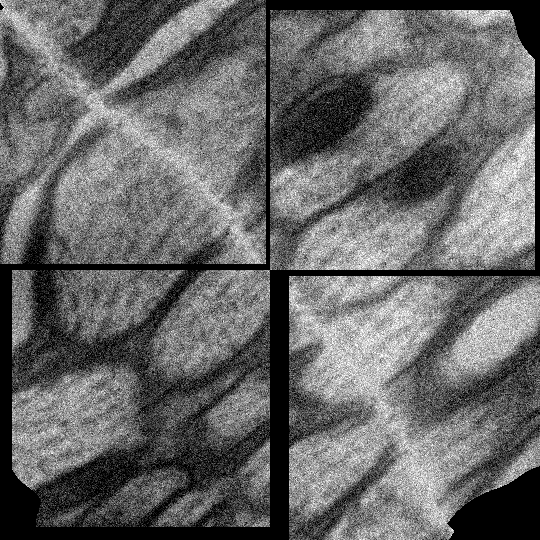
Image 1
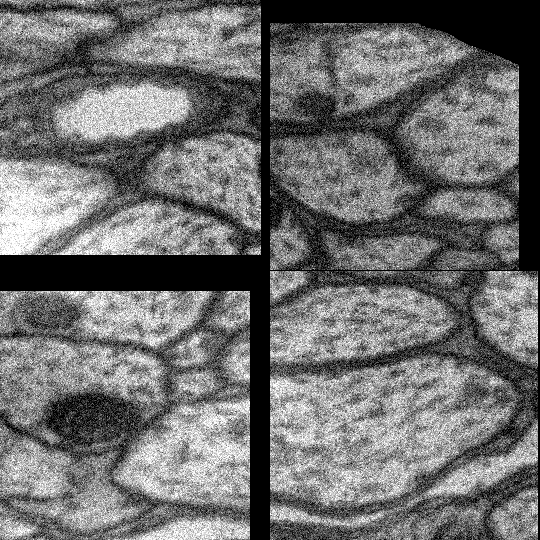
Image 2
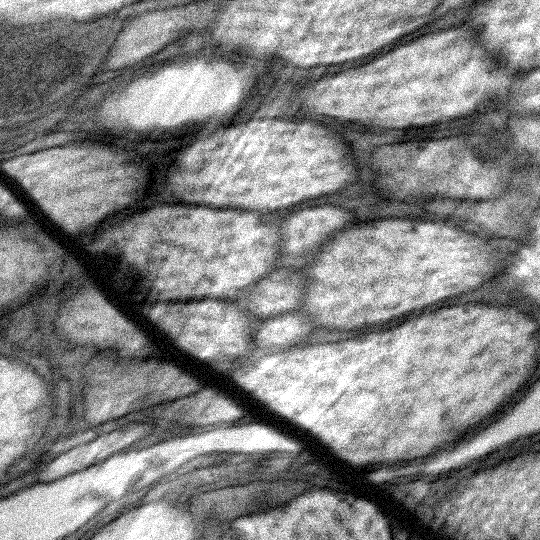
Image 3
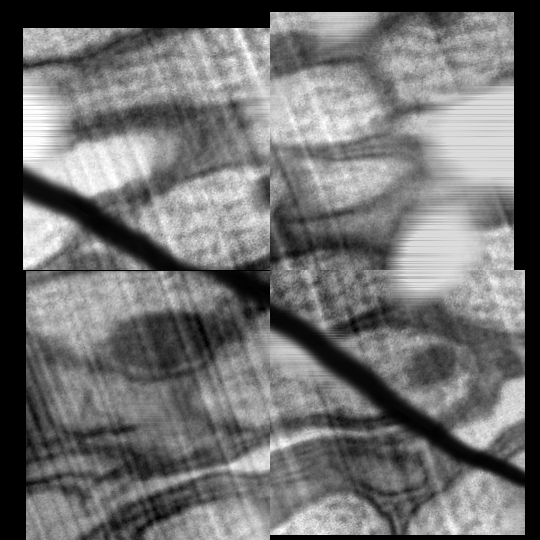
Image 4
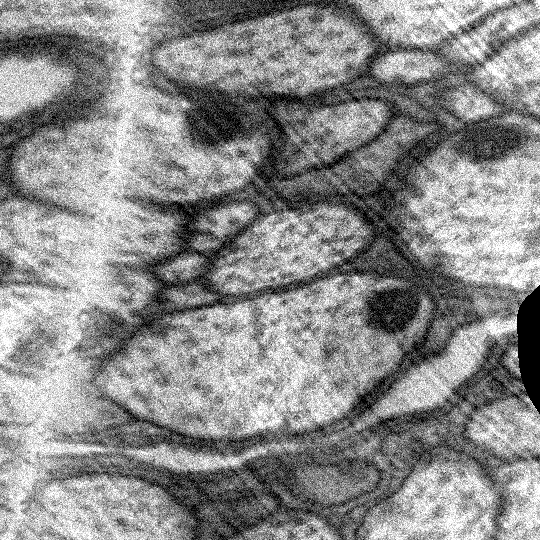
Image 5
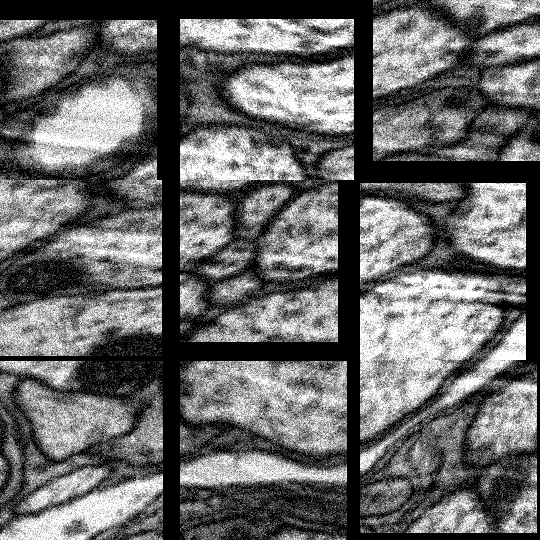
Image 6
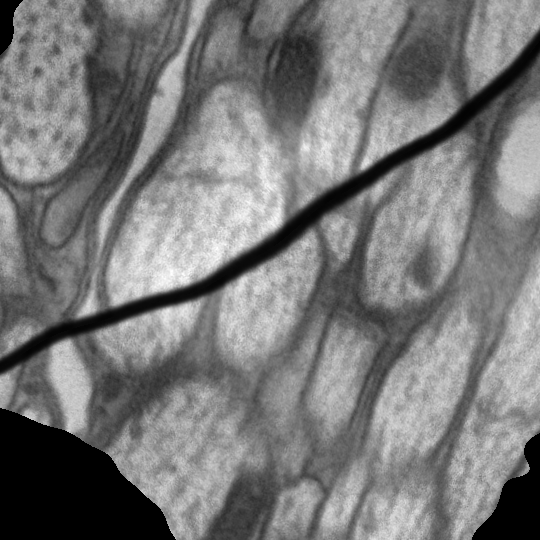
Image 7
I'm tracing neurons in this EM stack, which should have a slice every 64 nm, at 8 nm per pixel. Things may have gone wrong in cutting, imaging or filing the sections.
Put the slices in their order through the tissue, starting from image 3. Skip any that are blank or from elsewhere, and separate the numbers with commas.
3, 6, 1, 7, 2, 4, 5

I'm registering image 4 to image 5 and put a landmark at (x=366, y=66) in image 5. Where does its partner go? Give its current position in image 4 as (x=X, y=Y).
(x=373, y=127)

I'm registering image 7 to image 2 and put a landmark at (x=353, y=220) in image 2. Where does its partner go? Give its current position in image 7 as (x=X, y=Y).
(x=390, y=373)

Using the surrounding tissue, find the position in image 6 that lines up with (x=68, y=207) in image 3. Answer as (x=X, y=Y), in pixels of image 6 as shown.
(x=21, y=228)

